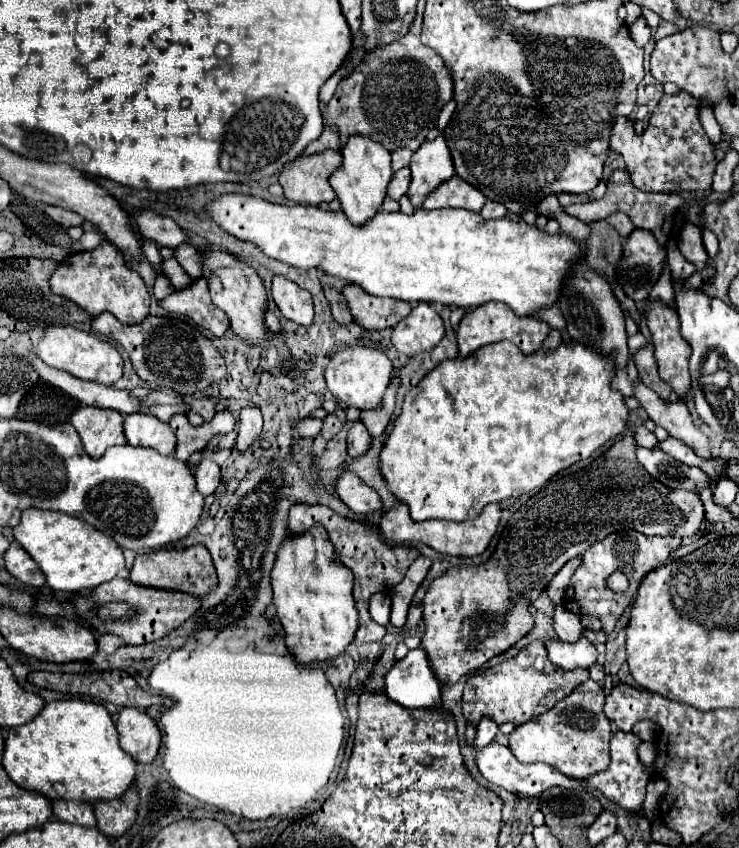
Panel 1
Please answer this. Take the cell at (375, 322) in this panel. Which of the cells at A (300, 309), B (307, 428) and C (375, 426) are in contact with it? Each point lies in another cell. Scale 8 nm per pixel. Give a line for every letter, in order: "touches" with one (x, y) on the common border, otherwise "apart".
A: apart
B: apart
C: apart

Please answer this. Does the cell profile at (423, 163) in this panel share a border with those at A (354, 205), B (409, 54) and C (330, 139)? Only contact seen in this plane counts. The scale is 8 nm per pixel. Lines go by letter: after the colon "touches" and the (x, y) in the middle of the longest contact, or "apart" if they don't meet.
A: apart
B: touches (419, 146)
C: apart

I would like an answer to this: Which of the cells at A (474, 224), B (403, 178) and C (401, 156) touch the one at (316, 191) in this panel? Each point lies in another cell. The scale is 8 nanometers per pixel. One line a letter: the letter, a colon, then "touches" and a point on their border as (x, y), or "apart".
A: touches (302, 204)
B: apart
C: apart

